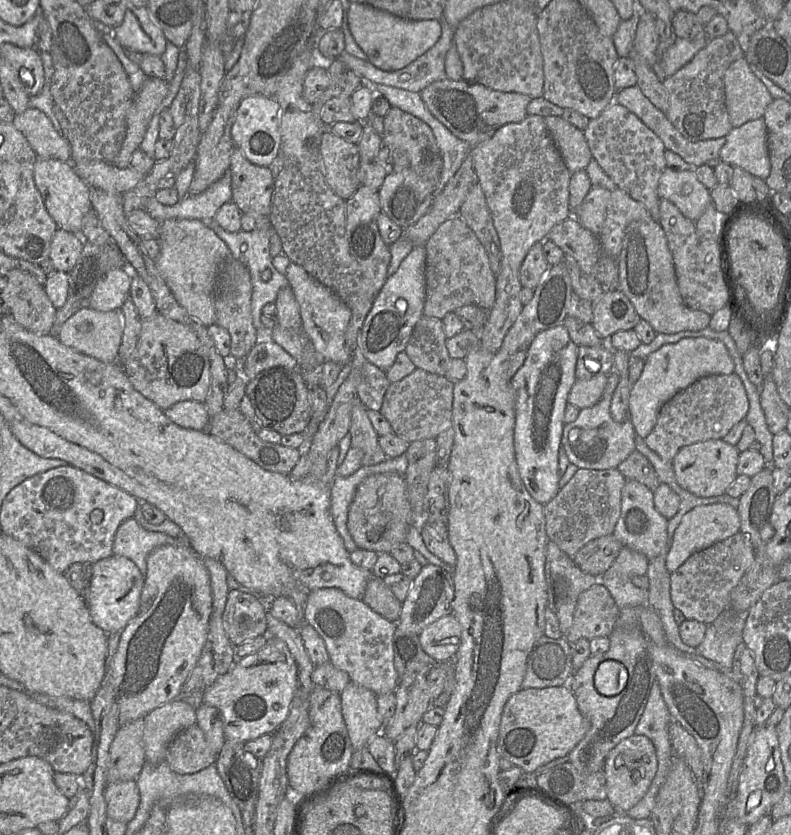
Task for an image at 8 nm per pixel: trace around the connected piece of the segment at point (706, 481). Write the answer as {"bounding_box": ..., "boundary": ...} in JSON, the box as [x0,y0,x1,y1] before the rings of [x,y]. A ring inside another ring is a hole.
{"bounding_box":[672,439,740,497],"boundary":[[[710,439],[682,447],[672,460],[678,484],[698,497],[720,496],[736,479],[740,452],[723,439]]]}

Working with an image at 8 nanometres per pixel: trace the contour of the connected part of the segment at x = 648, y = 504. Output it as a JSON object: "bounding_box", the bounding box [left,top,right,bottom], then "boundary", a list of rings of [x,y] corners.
{"bounding_box":[613,480,668,561],"boundary":[[[626,480],[622,488],[621,514],[615,525],[613,536],[623,547],[644,554],[649,561],[656,558],[667,546],[668,520],[654,505],[654,492],[636,480]]]}

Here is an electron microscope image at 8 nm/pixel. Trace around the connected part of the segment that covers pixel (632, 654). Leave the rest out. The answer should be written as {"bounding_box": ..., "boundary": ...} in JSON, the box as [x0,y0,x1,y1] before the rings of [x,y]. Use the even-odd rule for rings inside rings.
{"bounding_box":[568,621,656,775],"boundary":[[[616,621],[616,626],[610,634],[609,639],[610,648],[608,651],[601,655],[591,655],[578,670],[574,671],[574,674],[568,683],[569,688],[575,695],[580,712],[589,722],[589,729],[586,735],[568,755],[570,762],[583,775],[590,775],[603,771],[605,760],[609,752],[623,739],[635,734],[635,728],[645,710],[651,687],[656,681],[652,658],[648,651],[649,639],[640,627],[621,628],[617,627]],[[607,660],[616,660],[621,662],[628,670],[628,682],[625,689],[618,695],[611,697],[600,694],[595,687],[596,671],[600,664]]]}

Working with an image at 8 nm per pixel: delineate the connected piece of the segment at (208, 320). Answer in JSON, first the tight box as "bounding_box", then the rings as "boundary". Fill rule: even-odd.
{"bounding_box":[155,219,231,327],"boundary":[[[166,219],[160,223],[160,254],[155,259],[157,269],[178,304],[186,312],[208,327],[216,322],[214,306],[218,278],[224,263],[231,252],[223,240],[207,225],[198,219]]]}

